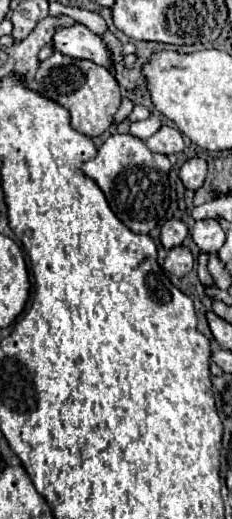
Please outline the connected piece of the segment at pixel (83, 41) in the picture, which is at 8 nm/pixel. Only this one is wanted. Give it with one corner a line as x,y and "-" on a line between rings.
82,24
56,30
54,48
64,56
92,60
94,64
100,64
104,68
110,68
114,64
114,54
110,46

